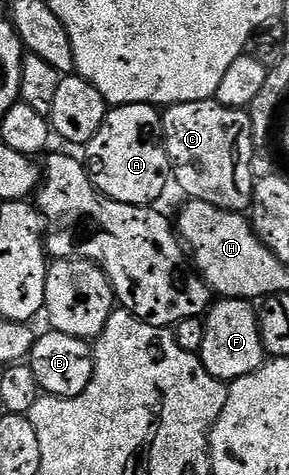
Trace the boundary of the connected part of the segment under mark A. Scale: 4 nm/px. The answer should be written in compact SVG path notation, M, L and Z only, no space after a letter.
M147 104L112 107L105 115L99 132L83 147L83 165L89 171L89 178L93 181L93 186L111 200L132 206L157 204L157 201L164 196L165 189L171 186L169 153L165 151L161 133L161 114L158 107Z

